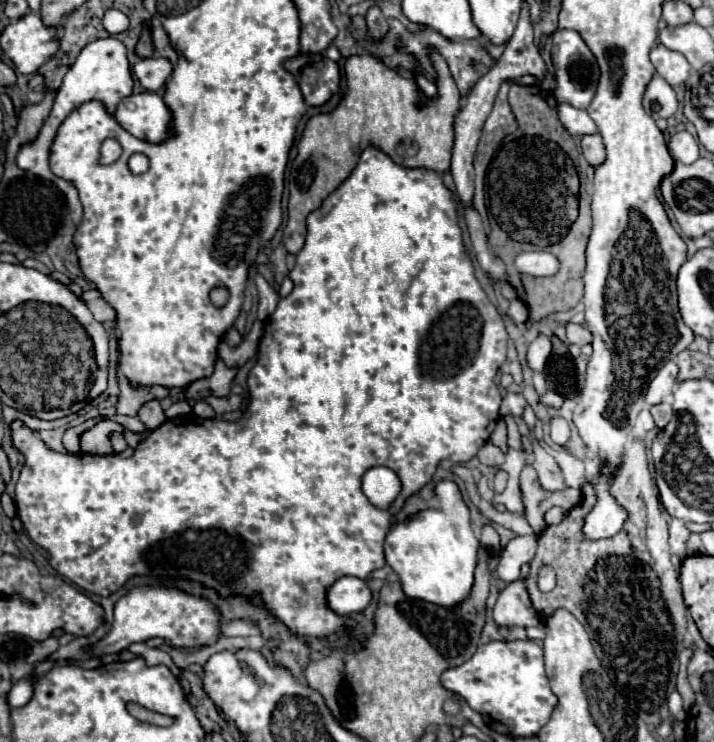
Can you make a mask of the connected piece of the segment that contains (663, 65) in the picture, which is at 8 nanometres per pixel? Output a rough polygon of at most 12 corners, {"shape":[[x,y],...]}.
{"shape":[[652,49],[656,73],[672,87],[688,79],[686,57],[666,49]]}

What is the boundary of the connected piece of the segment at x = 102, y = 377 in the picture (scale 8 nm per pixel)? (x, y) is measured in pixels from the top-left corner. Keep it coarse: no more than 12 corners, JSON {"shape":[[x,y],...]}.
{"shape":[[98,368],[88,395],[93,400],[103,393],[108,385],[108,369]]}

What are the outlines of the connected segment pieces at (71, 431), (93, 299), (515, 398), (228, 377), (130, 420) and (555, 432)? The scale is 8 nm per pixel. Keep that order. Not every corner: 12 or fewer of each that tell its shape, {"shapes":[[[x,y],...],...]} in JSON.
{"shapes":[[[88,419],[66,429],[62,443],[71,454],[80,451],[80,435],[102,419]],[[98,289],[82,293],[96,321],[114,321],[116,311]],[[508,393],[502,399],[500,415],[520,417],[526,399],[520,393]],[[216,361],[214,373],[202,381],[202,387],[228,397],[236,367]],[[112,416],[112,420],[134,433],[144,433],[144,425],[137,416]],[[552,417],[552,441],[564,445],[570,437],[568,423]]]}

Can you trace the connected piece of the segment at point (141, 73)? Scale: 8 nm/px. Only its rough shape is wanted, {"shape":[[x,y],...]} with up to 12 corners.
{"shape":[[164,57],[140,59],[132,67],[140,85],[160,91],[172,73]]}

